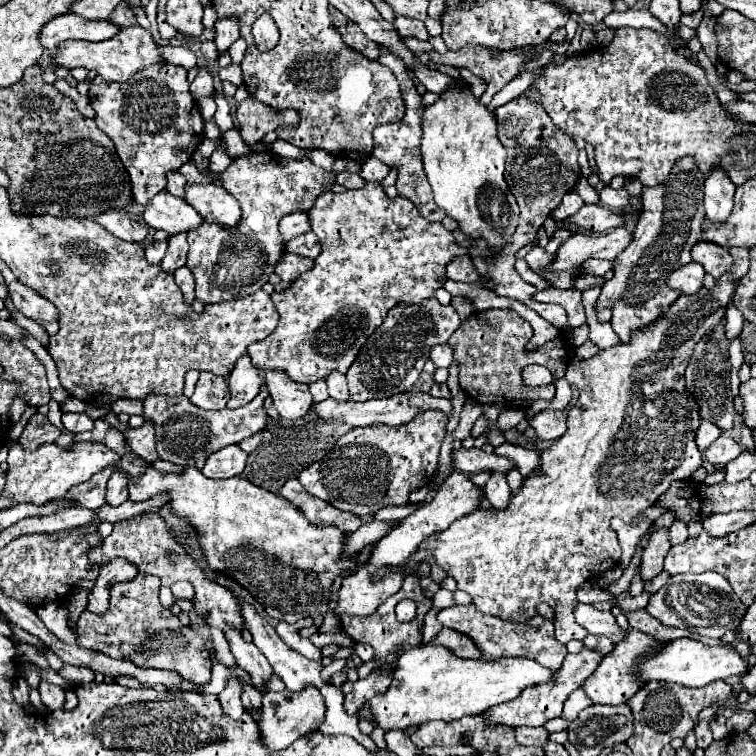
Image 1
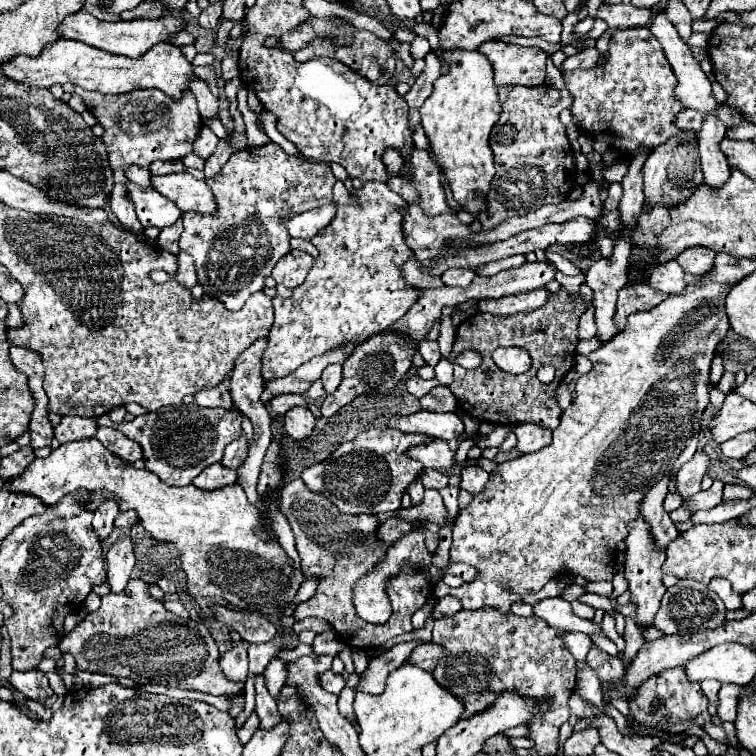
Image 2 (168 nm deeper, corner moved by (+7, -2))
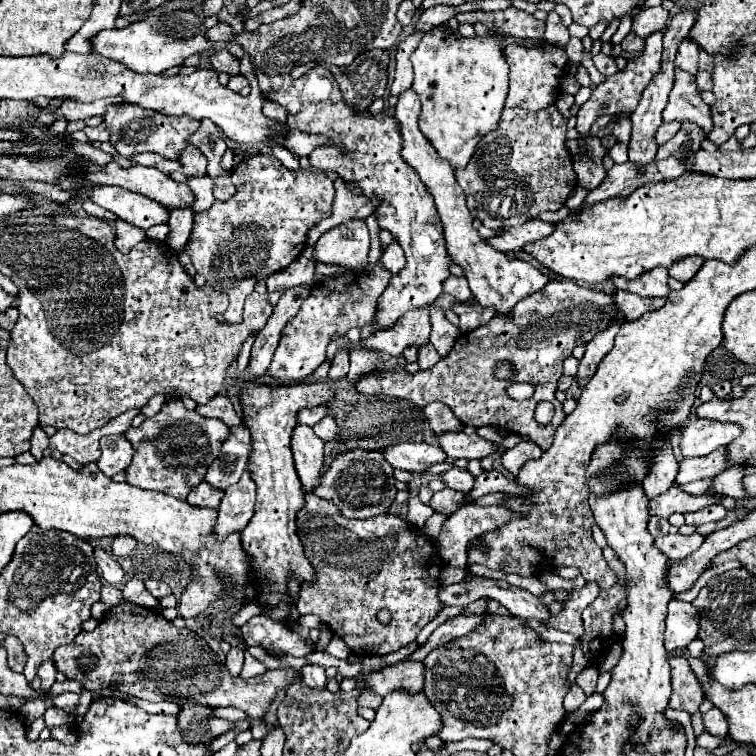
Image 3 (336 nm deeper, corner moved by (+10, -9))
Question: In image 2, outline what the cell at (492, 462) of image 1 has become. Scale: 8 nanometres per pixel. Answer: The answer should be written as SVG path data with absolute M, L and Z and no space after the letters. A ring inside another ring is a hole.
M429 441L409 449L409 457L419 461L427 469L447 469L453 465L453 451L447 447L447 441Z

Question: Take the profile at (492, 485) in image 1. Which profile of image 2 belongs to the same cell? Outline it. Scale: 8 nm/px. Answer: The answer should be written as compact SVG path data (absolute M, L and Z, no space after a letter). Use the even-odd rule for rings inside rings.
M465 465L461 469L461 483L459 483L459 487L469 491L469 493L473 493L473 495L477 495L485 487L487 479L489 479L489 473L483 471L479 465Z

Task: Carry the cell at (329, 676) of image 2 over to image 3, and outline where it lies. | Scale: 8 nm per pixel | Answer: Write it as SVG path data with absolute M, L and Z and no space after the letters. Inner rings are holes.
M308 664L308 666L304 666L304 668L300 670L300 678L302 678L302 682L304 682L306 686L310 686L310 688L318 688L318 690L326 688L326 674L324 674L324 668L318 666L318 664Z

